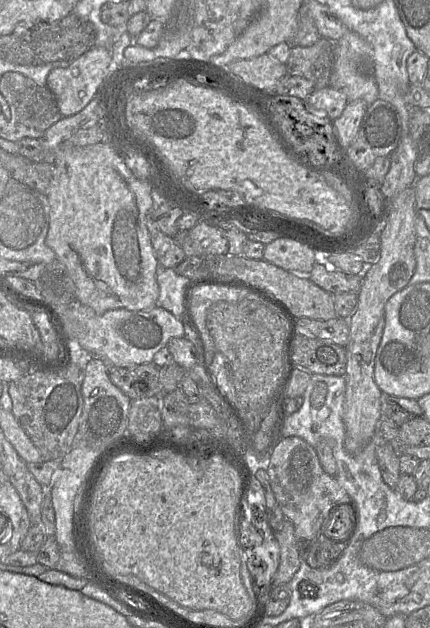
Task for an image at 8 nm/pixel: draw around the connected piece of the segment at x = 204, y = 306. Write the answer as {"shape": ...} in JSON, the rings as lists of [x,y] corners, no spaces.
{"shape":[[[202,285],[199,287],[192,287],[190,293],[190,310],[195,324],[201,333],[206,358],[209,363],[212,362],[214,354],[216,353],[216,348],[206,327],[206,314],[208,308],[218,301],[241,301],[246,298],[248,294],[254,293],[246,289],[220,285]]]}

